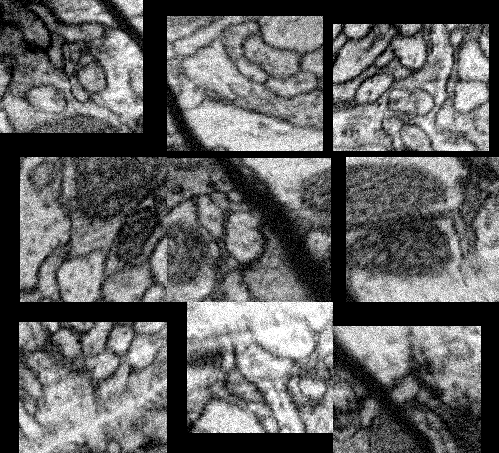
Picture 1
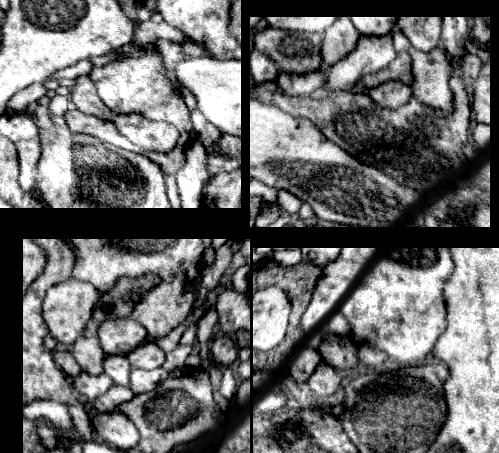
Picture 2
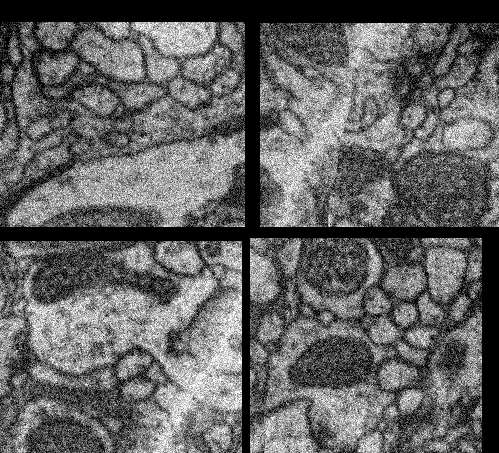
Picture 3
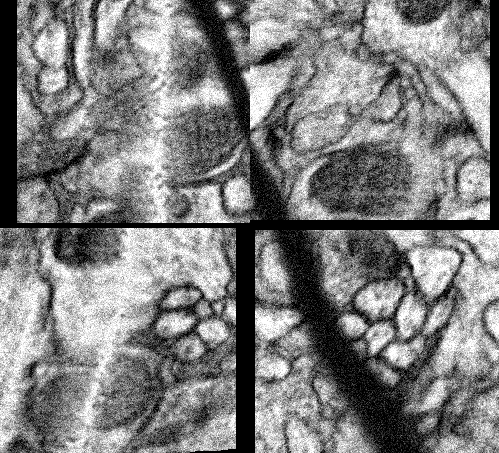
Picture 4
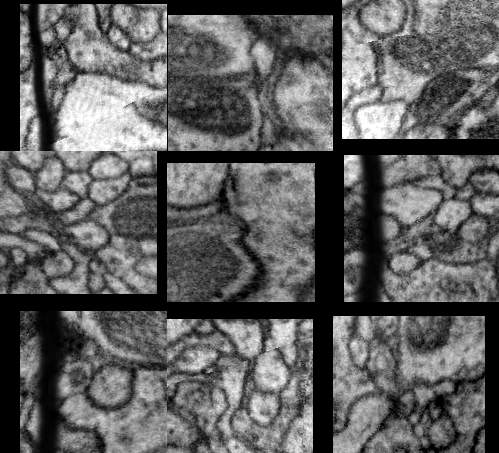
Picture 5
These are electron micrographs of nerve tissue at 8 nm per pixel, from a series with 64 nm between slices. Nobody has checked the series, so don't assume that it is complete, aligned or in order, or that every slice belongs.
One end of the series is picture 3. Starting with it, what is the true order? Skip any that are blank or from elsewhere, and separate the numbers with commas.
3, 1, 5, 4, 2

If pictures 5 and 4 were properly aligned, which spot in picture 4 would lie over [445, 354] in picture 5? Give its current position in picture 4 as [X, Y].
[402, 24]

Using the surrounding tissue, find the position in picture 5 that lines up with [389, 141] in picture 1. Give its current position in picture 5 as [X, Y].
[185, 432]

